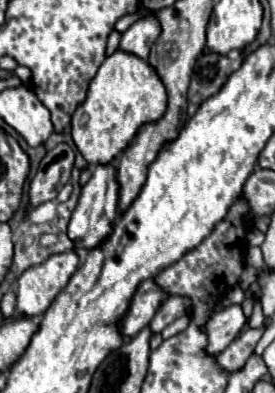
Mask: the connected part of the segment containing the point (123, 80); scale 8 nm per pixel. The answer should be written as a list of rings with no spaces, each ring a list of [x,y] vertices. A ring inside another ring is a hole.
[[[116,50],[98,68],[90,82],[86,100],[76,108],[72,116],[72,138],[78,152],[90,166],[110,164],[122,152],[126,144],[134,140],[134,132],[150,120],[158,120],[166,112],[166,90],[148,62]]]

